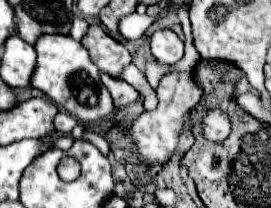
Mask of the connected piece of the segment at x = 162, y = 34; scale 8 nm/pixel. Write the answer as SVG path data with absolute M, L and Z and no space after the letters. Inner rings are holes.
M157 30L151 36L151 52L161 64L177 64L183 58L183 42L173 30Z

